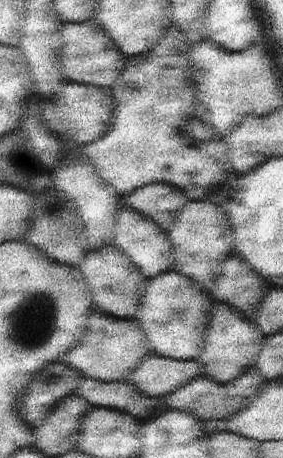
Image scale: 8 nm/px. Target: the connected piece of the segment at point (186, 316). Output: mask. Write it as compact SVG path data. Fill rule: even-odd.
M167 271L155 275L153 279L147 277L147 287L141 297L137 313L131 313L123 319L135 317L141 322L151 353L176 360L200 361L205 330L211 316L206 316L205 311L197 307L197 299L193 299L193 295L201 295L201 291L193 291L195 282L194 279L189 279L189 276L181 275L180 272L169 275Z

